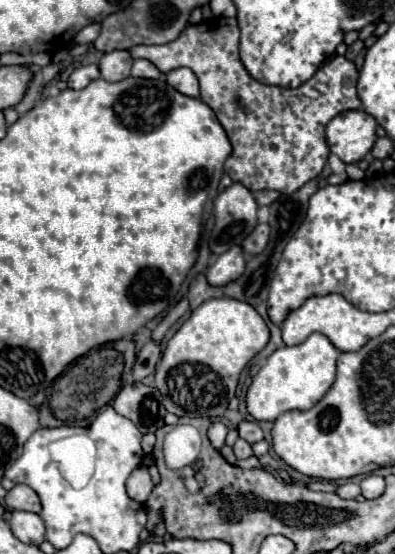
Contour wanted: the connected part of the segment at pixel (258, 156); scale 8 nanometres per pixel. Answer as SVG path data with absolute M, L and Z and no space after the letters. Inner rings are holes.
M215 17L213 21L205 21L199 25L189 25L175 41L165 45L135 45L129 49L133 59L149 59L159 71L167 73L177 67L189 67L199 83L201 83L201 101L205 101L217 115L219 123L223 125L233 153L225 161L225 173L235 179L235 183L243 183L249 191L273 189L283 195L295 193L301 185L315 179L327 163L329 147L325 143L325 125L339 113L351 109L363 109L363 103L357 97L357 77L359 71L353 61L343 55L331 57L323 67L305 83L295 89L273 87L259 83L249 75L239 59L239 27L235 17Z

